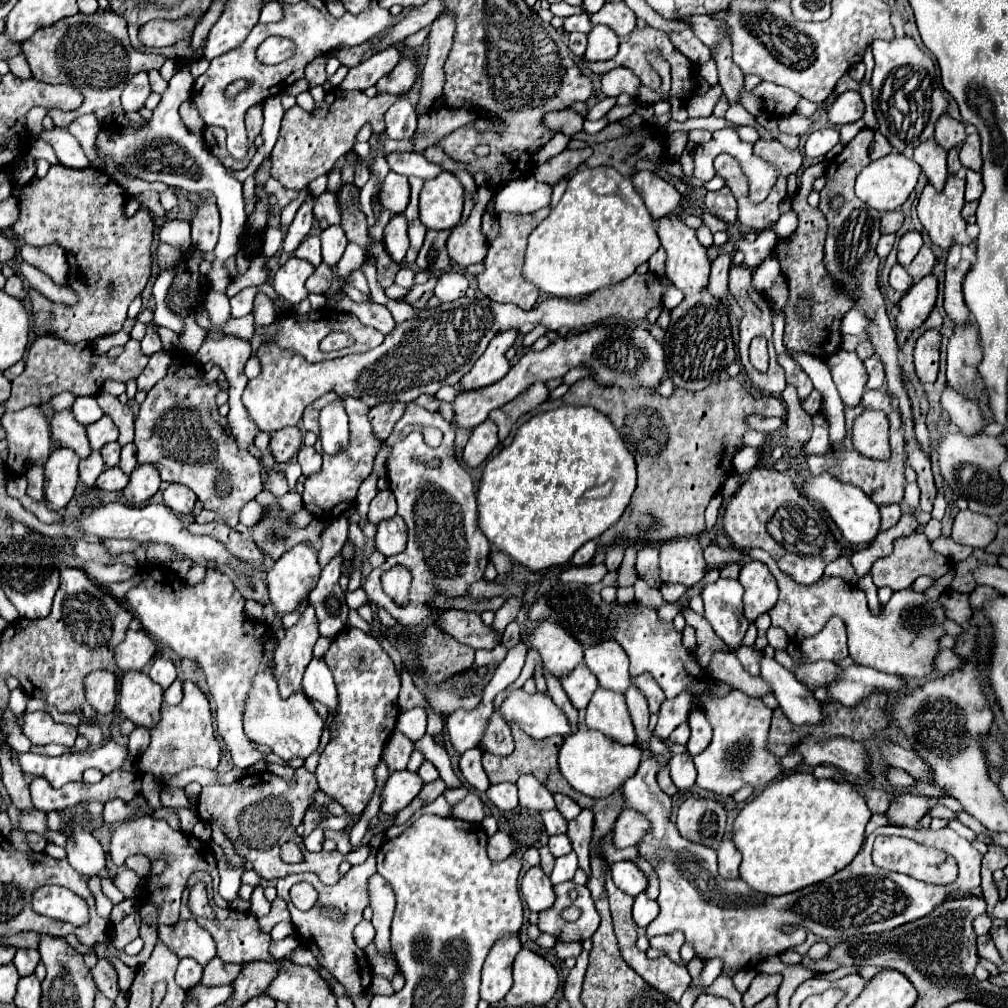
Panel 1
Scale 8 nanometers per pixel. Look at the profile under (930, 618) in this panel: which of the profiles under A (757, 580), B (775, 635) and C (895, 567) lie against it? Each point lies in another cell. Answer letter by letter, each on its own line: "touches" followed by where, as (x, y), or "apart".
A: touches (772, 575)
B: touches (783, 630)
C: touches (902, 588)

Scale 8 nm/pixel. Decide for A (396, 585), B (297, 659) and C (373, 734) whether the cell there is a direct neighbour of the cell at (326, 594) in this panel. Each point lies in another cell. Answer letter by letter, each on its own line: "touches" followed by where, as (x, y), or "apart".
A: apart
B: touches (316, 619)
C: touches (339, 633)

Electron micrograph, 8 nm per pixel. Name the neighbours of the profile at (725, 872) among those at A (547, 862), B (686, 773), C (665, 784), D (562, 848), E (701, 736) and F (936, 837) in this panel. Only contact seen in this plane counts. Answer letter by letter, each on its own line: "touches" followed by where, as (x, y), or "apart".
A: apart
B: apart
C: apart
D: apart
E: apart
F: touches (717, 869)

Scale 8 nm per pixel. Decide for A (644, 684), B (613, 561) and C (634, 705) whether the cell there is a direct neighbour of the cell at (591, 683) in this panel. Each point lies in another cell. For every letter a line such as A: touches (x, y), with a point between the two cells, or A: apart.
A: apart
B: apart
C: apart

